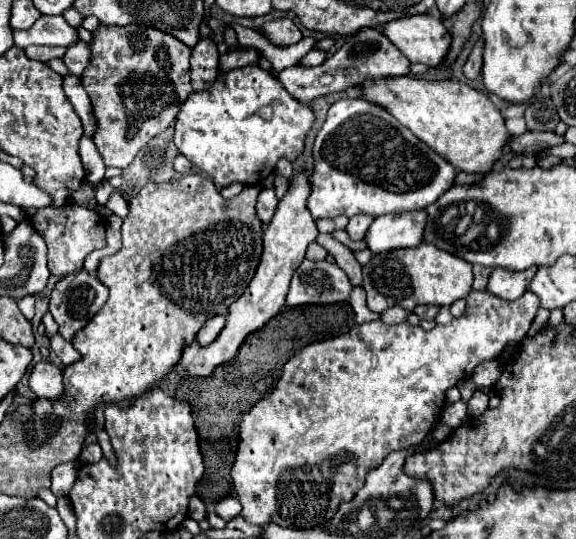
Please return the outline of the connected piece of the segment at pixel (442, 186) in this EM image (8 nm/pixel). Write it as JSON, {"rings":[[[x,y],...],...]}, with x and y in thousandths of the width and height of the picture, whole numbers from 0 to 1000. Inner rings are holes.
{"rings":[[[615,182],[615,186],[590,186],[590,189],[580,189],[569,204],[569,215],[566,215],[566,226],[559,234],[559,241],[552,245],[549,260],[545,260],[545,275],[542,275],[542,293],[545,293],[545,312],[542,312],[542,327],[538,327],[538,341],[542,341],[542,356],[538,356],[538,367],[535,367],[535,390],[542,397],[545,408],[552,404],[583,404],[590,397],[597,401],[618,401],[618,397],[639,397],[646,404],[656,404],[656,401],[667,401],[667,397],[688,397],[688,393],[719,393],[719,390],[733,390],[740,386],[747,375],[757,375],[792,334],[792,323],[795,315],[788,315],[788,308],[781,308],[781,301],[767,297],[764,286],[757,286],[753,278],[747,278],[747,271],[740,271],[733,260],[726,260],[705,234],[698,234],[684,215],[677,215],[667,200],[660,197],[649,197],[642,189],[632,189],[628,182]]]}

